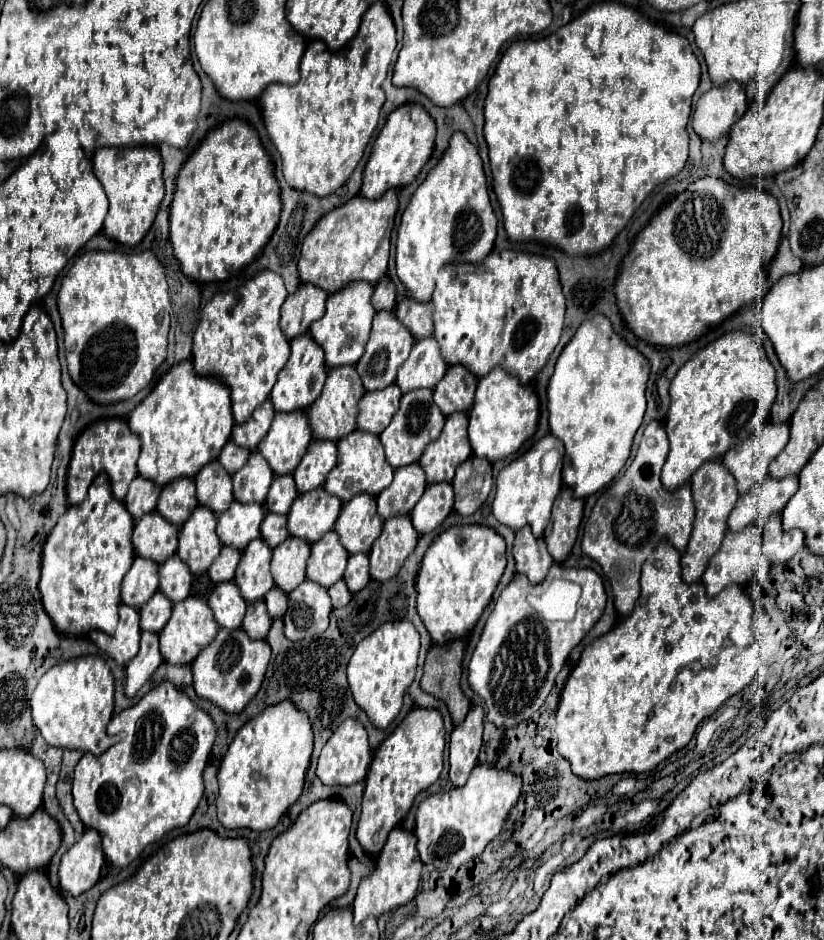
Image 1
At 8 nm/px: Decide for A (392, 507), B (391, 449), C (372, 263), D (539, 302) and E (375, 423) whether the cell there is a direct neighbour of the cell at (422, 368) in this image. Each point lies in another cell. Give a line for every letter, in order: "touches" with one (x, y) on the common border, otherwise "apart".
A: apart
B: touches (418, 389)
C: apart
D: touches (440, 350)
E: touches (398, 387)

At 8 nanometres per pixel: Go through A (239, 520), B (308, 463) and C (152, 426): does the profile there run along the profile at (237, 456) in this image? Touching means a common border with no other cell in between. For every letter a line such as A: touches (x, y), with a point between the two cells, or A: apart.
A: apart
B: apart
C: touches (223, 448)

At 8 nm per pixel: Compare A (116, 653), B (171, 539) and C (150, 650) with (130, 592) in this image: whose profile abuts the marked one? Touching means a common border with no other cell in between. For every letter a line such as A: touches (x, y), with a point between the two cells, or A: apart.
A: touches (129, 605)
B: touches (147, 559)
C: apart

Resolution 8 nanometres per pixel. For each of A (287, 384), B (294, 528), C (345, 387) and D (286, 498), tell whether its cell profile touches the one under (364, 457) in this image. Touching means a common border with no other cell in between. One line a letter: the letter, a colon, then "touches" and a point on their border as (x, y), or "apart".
A: apart
B: touches (332, 495)
C: touches (345, 434)
D: apart

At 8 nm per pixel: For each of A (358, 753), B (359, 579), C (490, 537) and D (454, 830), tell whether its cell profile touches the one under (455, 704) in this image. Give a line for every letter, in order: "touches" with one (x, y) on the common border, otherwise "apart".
A: apart
B: apart
C: touches (448, 642)
D: apart

